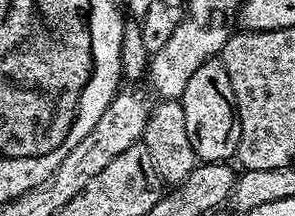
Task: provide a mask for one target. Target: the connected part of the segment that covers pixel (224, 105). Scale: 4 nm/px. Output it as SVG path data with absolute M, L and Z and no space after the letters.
M211 61L200 65L200 69L196 69L192 77L188 77L188 85L184 85L180 93L180 102L184 109L184 125L188 125L188 141L192 141L195 160L202 163L224 163L233 160L237 156L240 145L240 121L234 104L232 81L228 81L228 73L221 62Z

